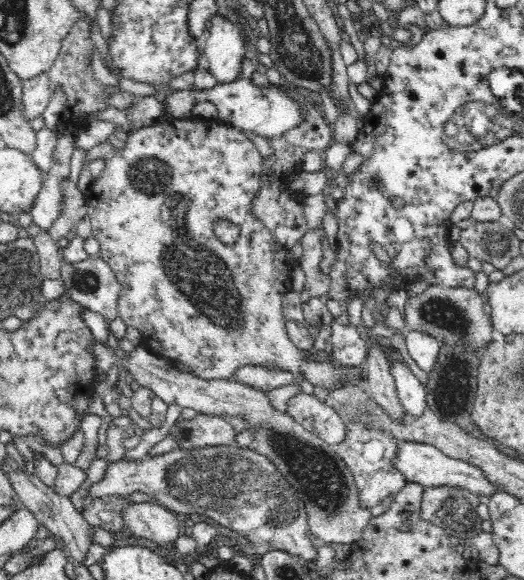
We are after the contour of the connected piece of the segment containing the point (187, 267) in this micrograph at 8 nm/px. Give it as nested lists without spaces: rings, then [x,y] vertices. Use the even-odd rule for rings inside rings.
[[[189,117],[177,118],[174,122],[159,124],[155,122],[148,127],[132,130],[126,138],[124,147],[113,152],[105,164],[100,175],[93,179],[86,201],[86,212],[92,230],[91,237],[98,242],[100,253],[98,257],[108,264],[112,269],[117,281],[121,284],[121,294],[118,300],[118,317],[128,326],[137,328],[141,334],[142,344],[152,352],[178,360],[186,365],[187,370],[203,380],[229,380],[232,374],[246,364],[258,364],[267,368],[282,368],[288,370],[294,376],[303,373],[306,380],[314,386],[325,386],[331,389],[332,385],[339,380],[351,380],[360,382],[360,367],[348,369],[340,368],[332,358],[325,359],[322,363],[306,363],[304,357],[310,352],[303,352],[289,339],[285,322],[282,319],[282,302],[284,296],[290,291],[289,276],[292,266],[285,260],[286,250],[274,239],[271,231],[263,226],[260,217],[254,213],[254,198],[258,198],[258,190],[262,186],[260,181],[262,173],[262,162],[264,158],[260,154],[256,143],[250,139],[248,133],[238,131],[232,126],[220,126],[214,120],[203,120],[203,122],[192,122]],[[220,217],[230,219],[233,224],[242,227],[241,238],[234,247],[224,247],[214,237],[214,222]]]

